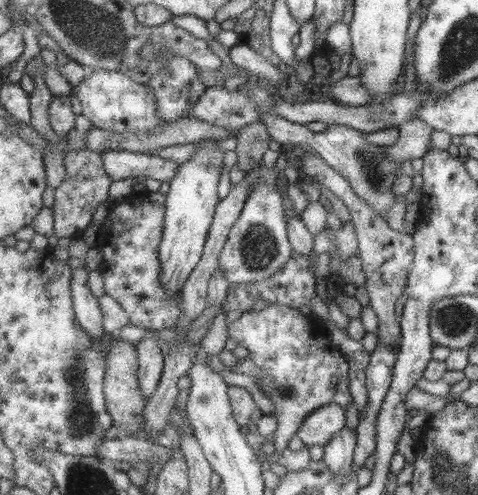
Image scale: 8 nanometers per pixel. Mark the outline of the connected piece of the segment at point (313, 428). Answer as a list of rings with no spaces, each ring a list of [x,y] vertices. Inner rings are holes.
[[[325,404],[315,408],[311,414],[307,414],[297,429],[295,436],[306,445],[325,447],[336,436],[337,432],[343,428],[345,417],[344,409],[338,404]]]

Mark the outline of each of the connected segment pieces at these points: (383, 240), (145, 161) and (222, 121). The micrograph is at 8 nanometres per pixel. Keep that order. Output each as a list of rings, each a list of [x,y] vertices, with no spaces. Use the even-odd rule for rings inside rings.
[[[304,152],[300,158],[301,167],[298,172],[301,178],[304,180],[313,178],[320,185],[323,184],[346,206],[350,214],[349,222],[353,225],[356,234],[358,244],[356,255],[361,259],[361,266],[366,274],[364,286],[370,301],[368,306],[377,316],[377,346],[388,344],[388,346],[396,346],[397,349],[401,334],[399,321],[395,319],[394,306],[397,298],[403,296],[403,286],[406,284],[408,269],[413,262],[412,235],[389,229],[387,221],[375,214],[363,199],[353,193],[349,181],[325,164],[319,155],[315,156],[315,152]]]
[[[106,150],[99,152],[103,169],[111,180],[143,177],[160,180],[163,184],[177,172],[178,164],[149,153]]]
[[[223,84],[207,87],[185,117],[205,121],[227,131],[238,132],[241,127],[260,121],[260,114],[241,92],[228,92]]]

